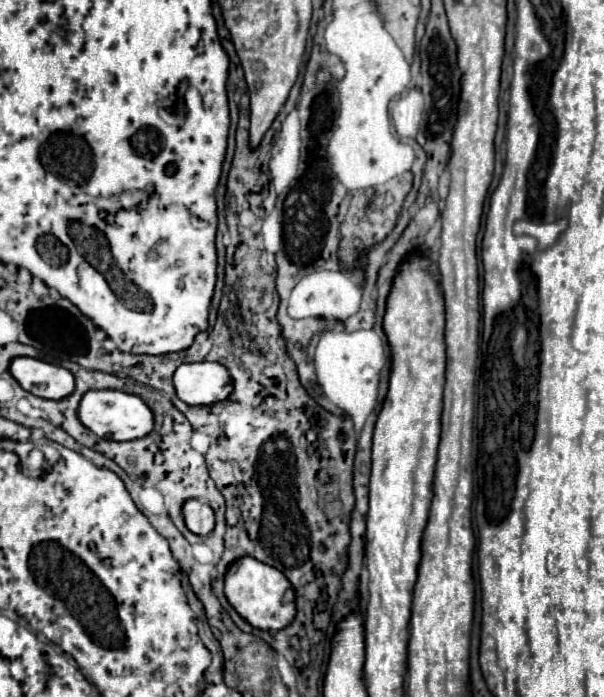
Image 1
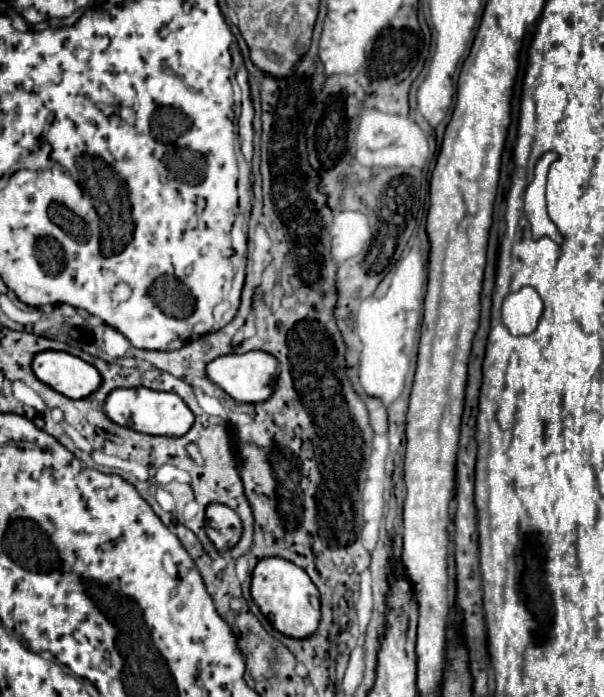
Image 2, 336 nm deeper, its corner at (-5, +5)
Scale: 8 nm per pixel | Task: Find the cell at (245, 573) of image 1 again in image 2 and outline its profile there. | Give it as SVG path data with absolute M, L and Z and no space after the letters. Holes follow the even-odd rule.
M264 558L258 562L252 574L252 598L262 610L262 614L272 622L272 626L290 638L308 638L316 632L320 622L318 608L318 588L310 580L310 576L284 558Z

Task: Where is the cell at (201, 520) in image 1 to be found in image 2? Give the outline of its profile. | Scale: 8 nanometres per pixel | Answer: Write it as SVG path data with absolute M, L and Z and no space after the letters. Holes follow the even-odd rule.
M210 504L206 508L206 534L218 552L230 550L242 536L242 520L232 508Z

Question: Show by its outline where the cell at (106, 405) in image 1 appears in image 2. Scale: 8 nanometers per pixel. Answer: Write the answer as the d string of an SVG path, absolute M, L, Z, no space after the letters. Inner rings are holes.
M118 388L110 392L106 398L104 410L108 418L120 426L128 426L136 432L144 434L156 434L156 436L184 436L192 424L194 424L194 414L190 408L184 404L184 400L178 394L172 392L156 392L150 388Z

